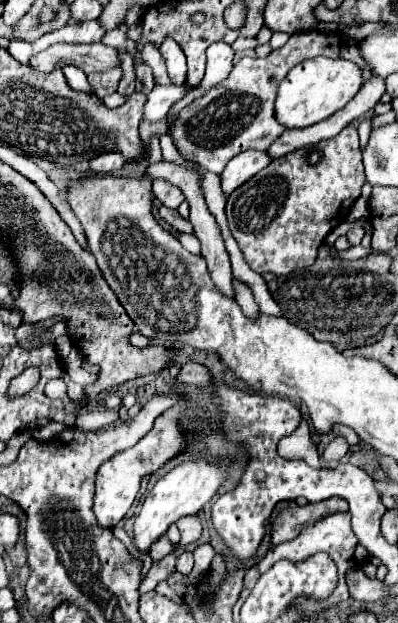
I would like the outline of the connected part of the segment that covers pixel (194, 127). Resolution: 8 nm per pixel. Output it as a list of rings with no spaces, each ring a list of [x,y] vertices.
[[[311,30],[293,34],[283,48],[273,50],[267,58],[241,58],[233,66],[227,80],[213,86],[201,98],[195,98],[177,114],[177,120],[169,128],[175,148],[185,160],[197,162],[215,174],[221,174],[225,164],[243,150],[265,152],[285,132],[285,128],[277,122],[273,108],[279,82],[295,64],[315,56],[337,58],[339,50],[337,36]]]

